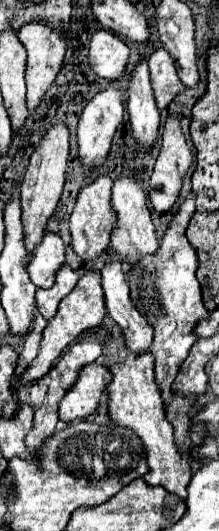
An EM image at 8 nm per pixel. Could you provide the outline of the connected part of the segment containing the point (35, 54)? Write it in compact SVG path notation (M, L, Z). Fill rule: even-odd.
M41 21L23 25L17 31L17 35L19 35L19 41L23 43L23 47L27 49L27 107L33 111L41 103L41 97L45 95L49 85L55 81L55 77L61 69L61 63L63 63L63 57L67 51L67 41L63 37L63 31L51 29L47 23L41 23Z

